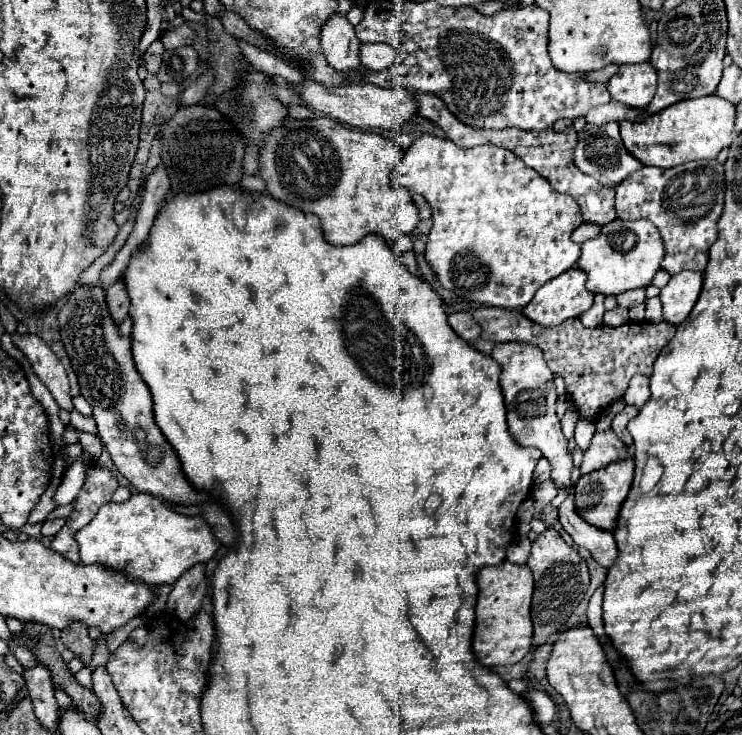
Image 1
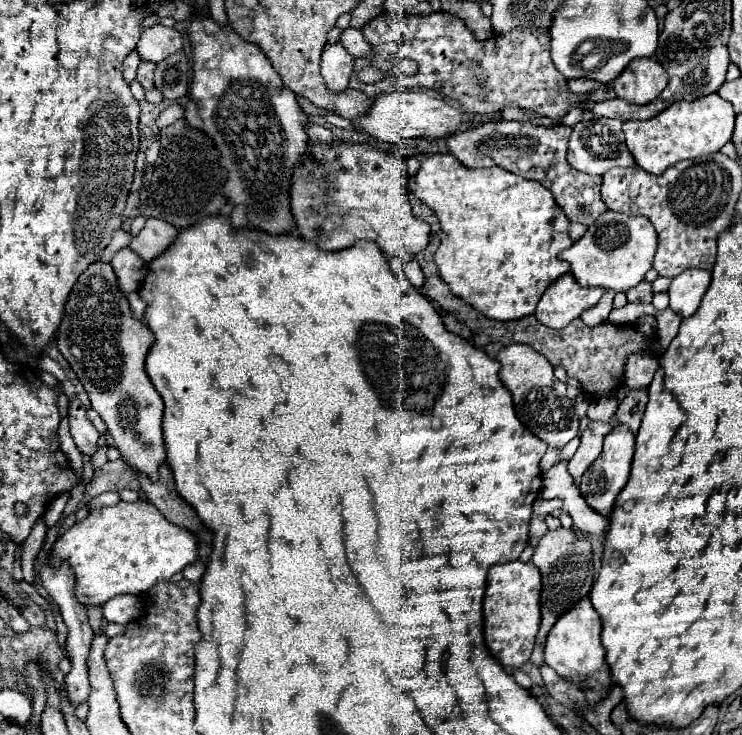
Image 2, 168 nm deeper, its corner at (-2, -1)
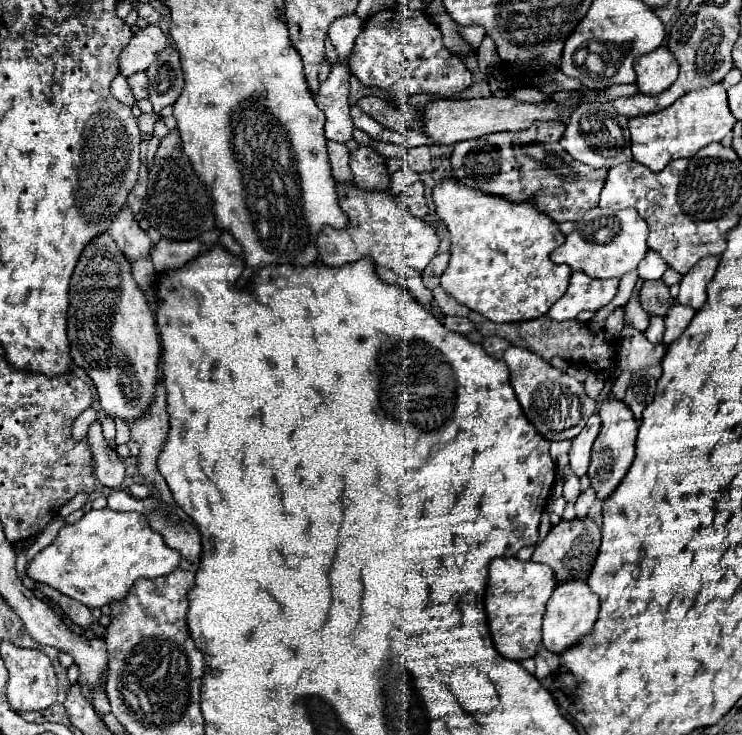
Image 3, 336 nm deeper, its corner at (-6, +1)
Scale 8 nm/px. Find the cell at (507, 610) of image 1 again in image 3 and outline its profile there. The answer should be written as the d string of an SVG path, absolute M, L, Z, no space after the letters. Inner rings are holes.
M495 558L489 564L489 586L485 592L485 612L497 652L521 662L533 658L541 642L541 624L547 600L555 590L555 574L547 564L521 562L517 558Z

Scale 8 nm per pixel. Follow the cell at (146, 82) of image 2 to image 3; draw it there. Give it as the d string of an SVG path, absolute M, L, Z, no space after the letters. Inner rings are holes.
M145 72L129 76L129 86L131 86L133 94L135 94L135 100L147 98L147 74Z

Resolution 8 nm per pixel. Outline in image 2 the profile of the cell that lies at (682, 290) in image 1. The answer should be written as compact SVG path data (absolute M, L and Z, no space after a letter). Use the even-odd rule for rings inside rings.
M687 270L681 272L677 278L673 278L669 286L669 298L671 298L671 310L675 310L679 316L687 318L691 316L699 304L701 298L711 284L711 272L709 270Z

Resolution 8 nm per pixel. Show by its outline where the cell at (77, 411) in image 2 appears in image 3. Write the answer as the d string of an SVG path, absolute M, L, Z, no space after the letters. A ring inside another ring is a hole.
M95 420L89 426L87 432L87 446L93 454L95 460L95 476L103 486L109 488L117 488L123 484L125 478L125 464L121 462L121 458L117 456L115 450L111 450L101 434L101 424L99 420Z

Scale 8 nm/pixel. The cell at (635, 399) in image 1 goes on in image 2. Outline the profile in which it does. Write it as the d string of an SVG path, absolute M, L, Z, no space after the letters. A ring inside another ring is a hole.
M651 352L631 354L625 362L625 384L629 388L647 388L653 380L655 370L659 368L659 358Z

